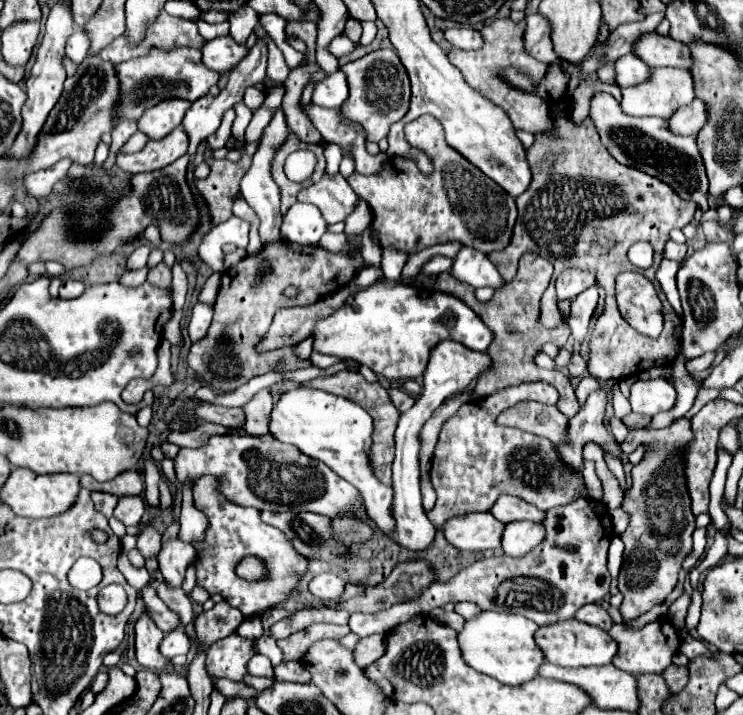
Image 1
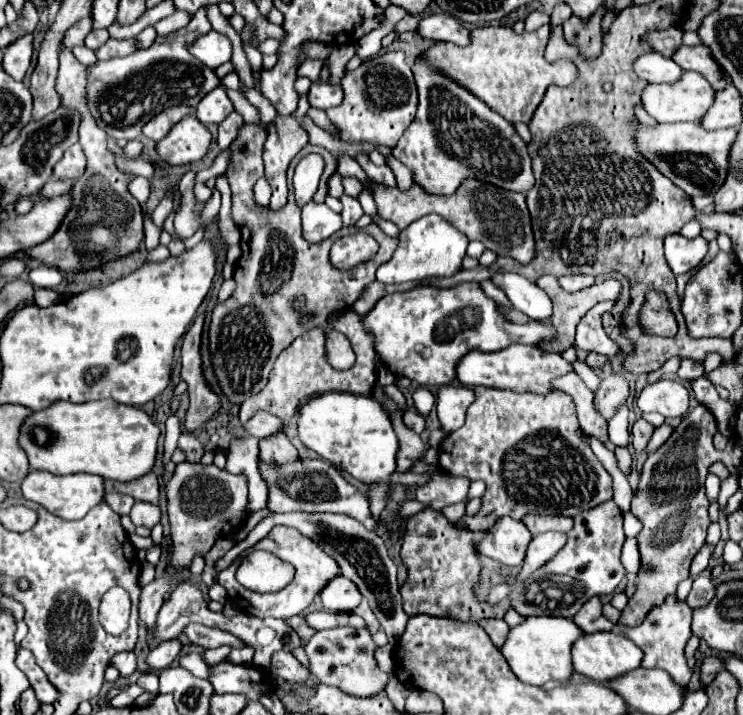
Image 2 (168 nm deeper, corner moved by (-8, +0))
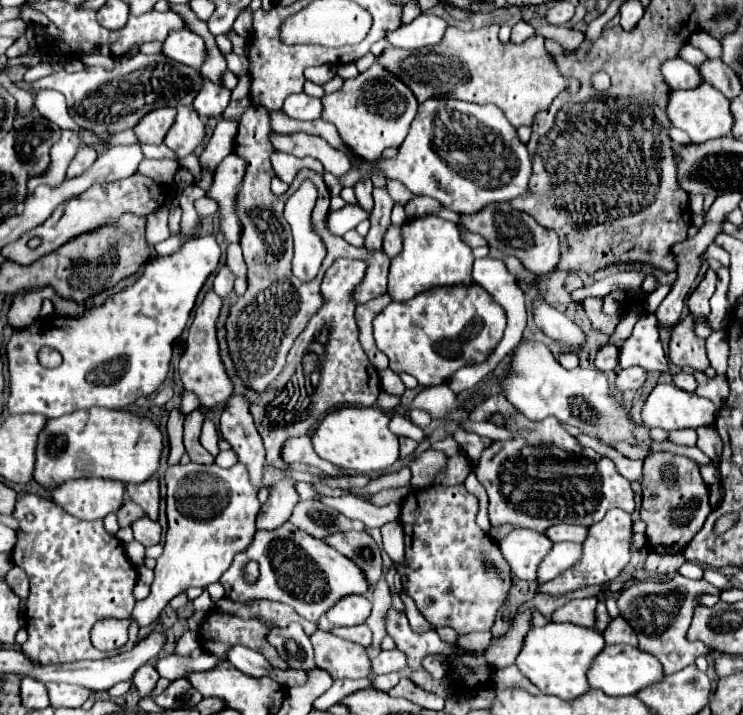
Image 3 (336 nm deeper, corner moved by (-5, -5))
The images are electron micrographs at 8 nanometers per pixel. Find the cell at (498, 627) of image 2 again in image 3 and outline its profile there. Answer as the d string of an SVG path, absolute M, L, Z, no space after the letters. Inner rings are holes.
M529 608L527 612L519 614L513 622L513 628L509 630L507 636L503 636L501 640L493 640L489 646L487 646L487 660L493 668L503 668L503 666L509 666L515 662L521 646L523 646L523 640L527 636L527 632L533 628L531 624L531 618L533 618L533 608Z

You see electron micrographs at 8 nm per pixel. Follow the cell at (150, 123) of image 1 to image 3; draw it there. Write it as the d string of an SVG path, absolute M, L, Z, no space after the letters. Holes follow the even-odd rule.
M159 108L159 110L145 114L135 126L135 134L137 134L139 142L161 144L167 130L171 128L171 124L175 120L175 114L177 114L175 108Z

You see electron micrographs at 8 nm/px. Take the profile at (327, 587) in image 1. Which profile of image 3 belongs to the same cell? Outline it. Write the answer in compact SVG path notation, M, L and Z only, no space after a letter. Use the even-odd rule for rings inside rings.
M345 596L341 604L333 606L333 610L327 612L327 618L335 626L357 626L365 624L365 620L371 614L371 600L365 596Z

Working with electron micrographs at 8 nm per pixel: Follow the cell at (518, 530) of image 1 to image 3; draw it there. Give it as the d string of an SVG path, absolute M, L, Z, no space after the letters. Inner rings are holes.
M569 542L553 544L553 552L549 552L549 556L545 556L545 560L541 562L537 582L539 584L549 582L555 576L567 572L571 566L575 566L579 562L581 556L583 556L581 544L569 544Z

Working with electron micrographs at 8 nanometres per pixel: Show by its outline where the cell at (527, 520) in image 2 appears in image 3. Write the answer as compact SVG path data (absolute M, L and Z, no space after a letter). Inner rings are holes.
M559 524L549 528L545 536L549 536L553 542L585 542L589 528L585 526L569 526L569 524Z

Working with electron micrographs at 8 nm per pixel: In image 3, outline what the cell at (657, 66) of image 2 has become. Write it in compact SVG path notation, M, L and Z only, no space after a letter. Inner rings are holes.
M681 58L667 60L661 70L663 70L663 76L671 84L673 90L697 88L697 86L701 86L705 82L701 72L699 72L699 68L689 64L689 62L685 62L685 60L681 60Z

